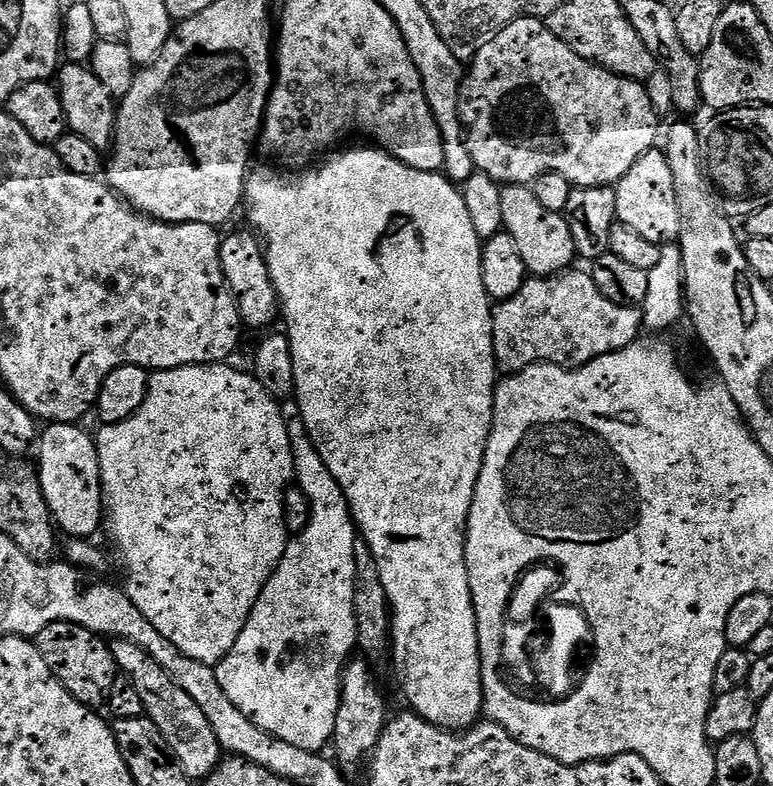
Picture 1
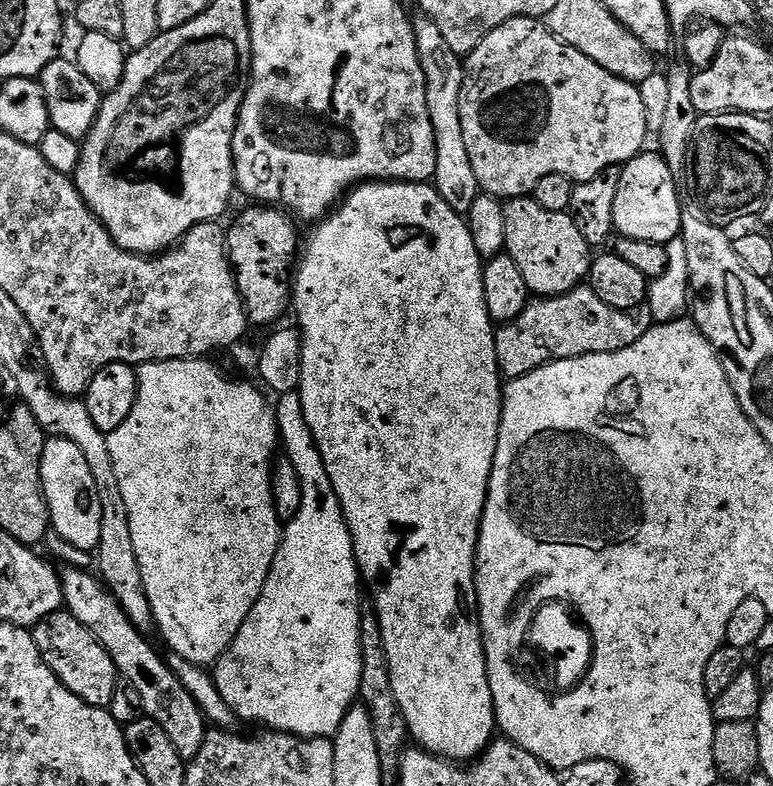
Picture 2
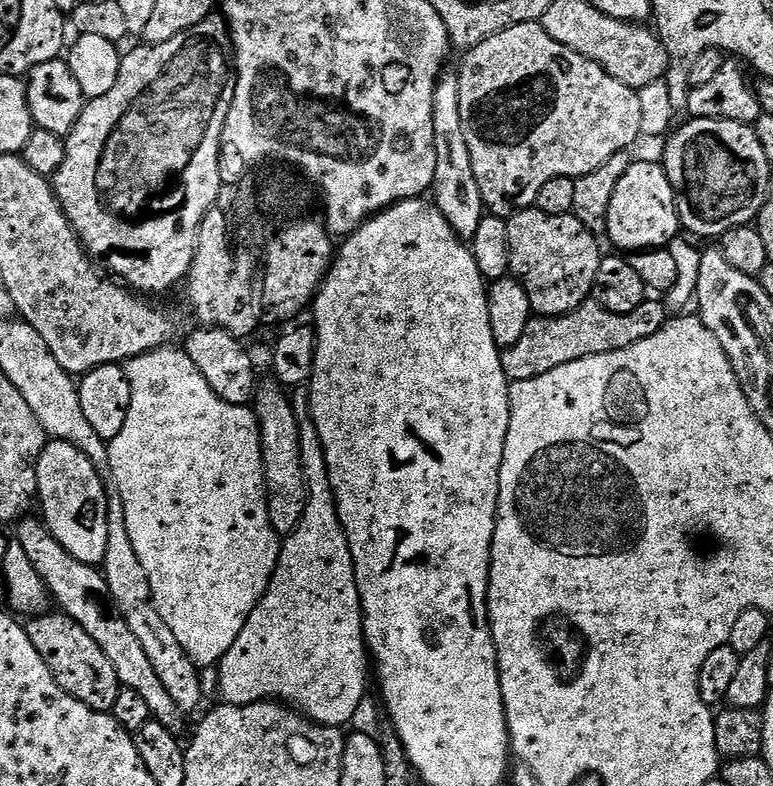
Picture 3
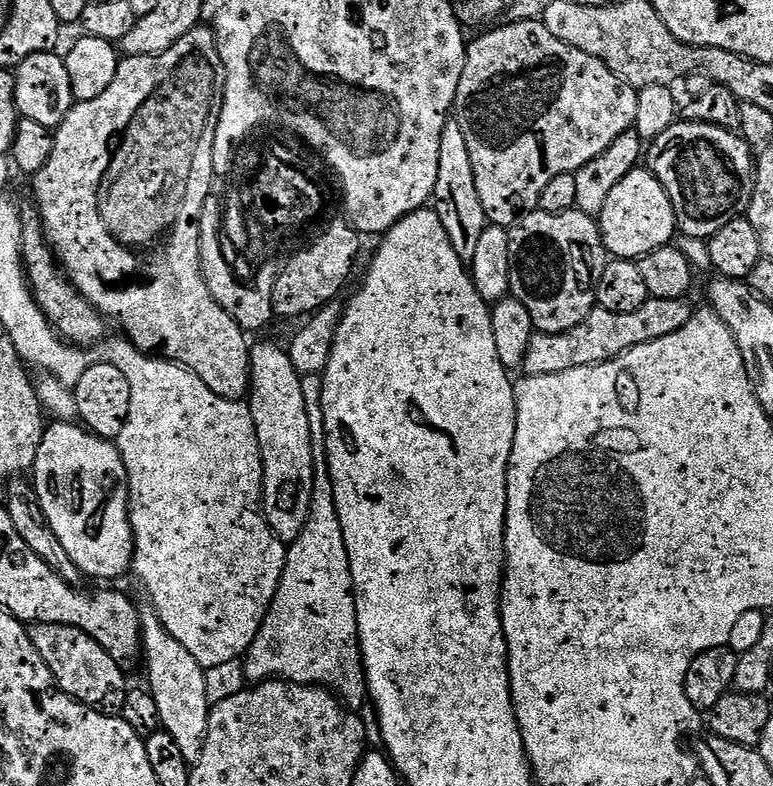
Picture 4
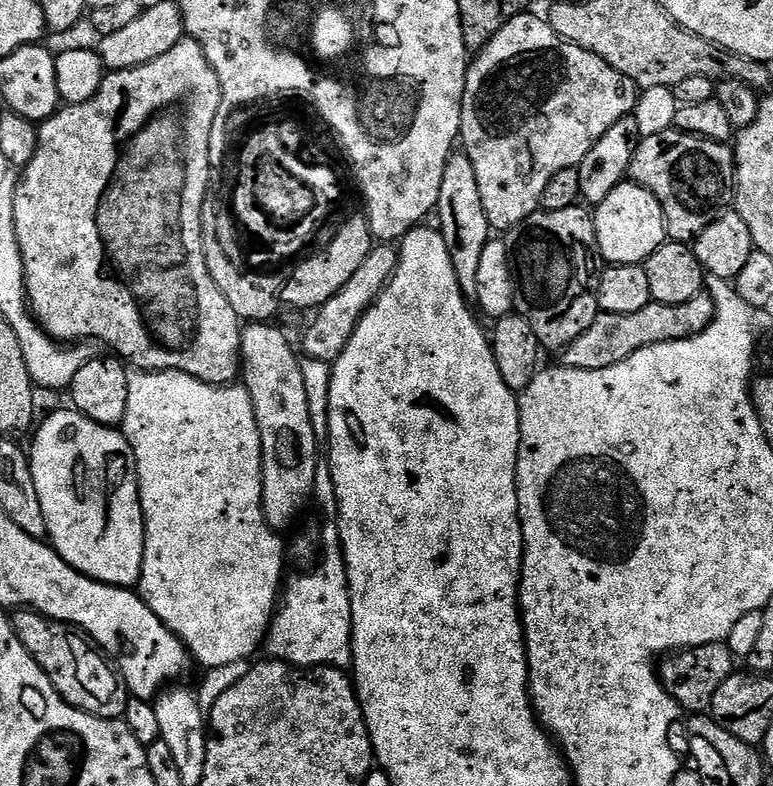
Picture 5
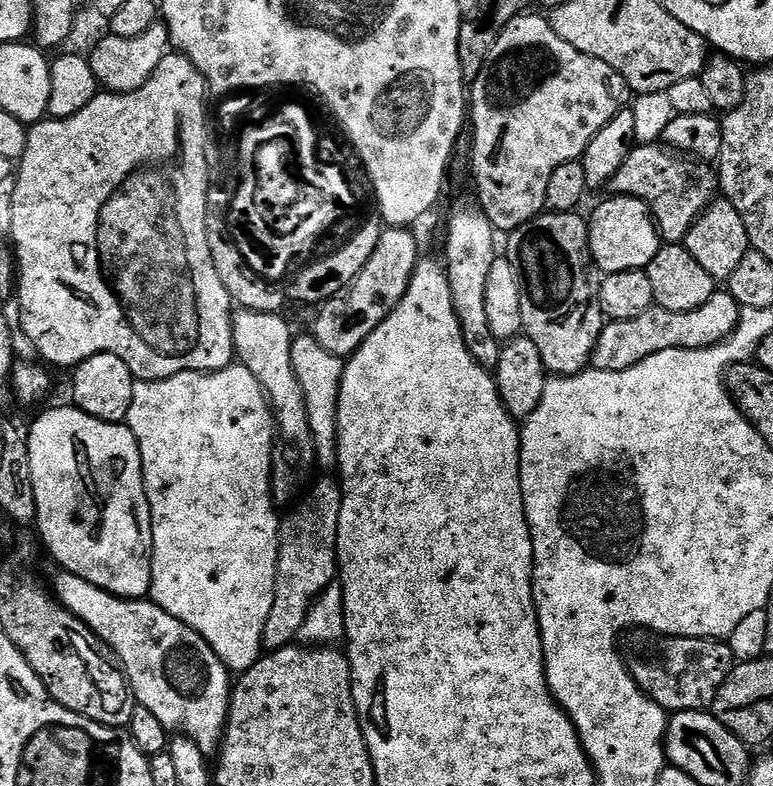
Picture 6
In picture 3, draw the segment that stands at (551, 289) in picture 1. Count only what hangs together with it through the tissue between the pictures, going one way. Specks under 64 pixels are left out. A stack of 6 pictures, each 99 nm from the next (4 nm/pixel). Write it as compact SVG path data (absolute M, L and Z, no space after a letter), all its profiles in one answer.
M589 298L573 312L561 316L533 315L522 338L518 338L514 346L503 349L500 357L502 370L509 381L525 380L538 374L550 374L550 370L578 362L578 358L626 350L626 346L642 342L642 338L650 338L650 334L658 334L658 330L662 330L662 326L670 319L667 307L661 301L659 304L652 299L656 298L646 298L642 306L638 306L638 310L630 310L630 314L614 314L597 304L595 299Z

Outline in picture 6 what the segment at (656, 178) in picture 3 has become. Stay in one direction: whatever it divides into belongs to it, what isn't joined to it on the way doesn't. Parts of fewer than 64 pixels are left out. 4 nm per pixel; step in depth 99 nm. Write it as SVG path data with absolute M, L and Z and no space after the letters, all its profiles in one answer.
M633 196L607 197L596 209L592 216L587 217L588 237L592 260L601 273L621 272L622 270L647 269L648 263L658 254L662 246L662 237L652 219L652 212L642 200Z

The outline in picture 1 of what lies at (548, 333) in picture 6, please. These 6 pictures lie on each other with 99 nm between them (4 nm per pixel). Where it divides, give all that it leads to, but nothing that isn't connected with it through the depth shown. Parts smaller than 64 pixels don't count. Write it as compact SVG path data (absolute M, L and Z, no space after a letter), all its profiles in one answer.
M523 184L501 187L500 209L503 231L512 236L525 269L533 277L554 276L573 267L572 260L577 259L577 254L566 218L561 213L551 212L536 201L531 187Z

